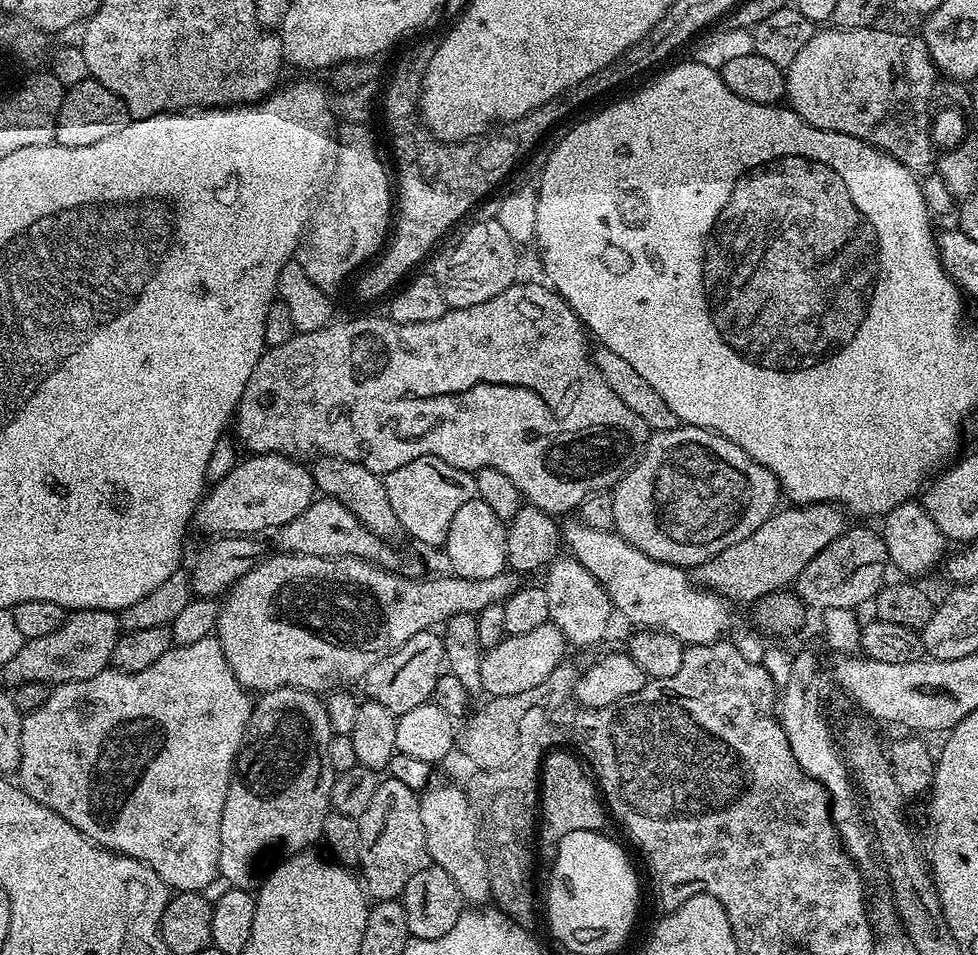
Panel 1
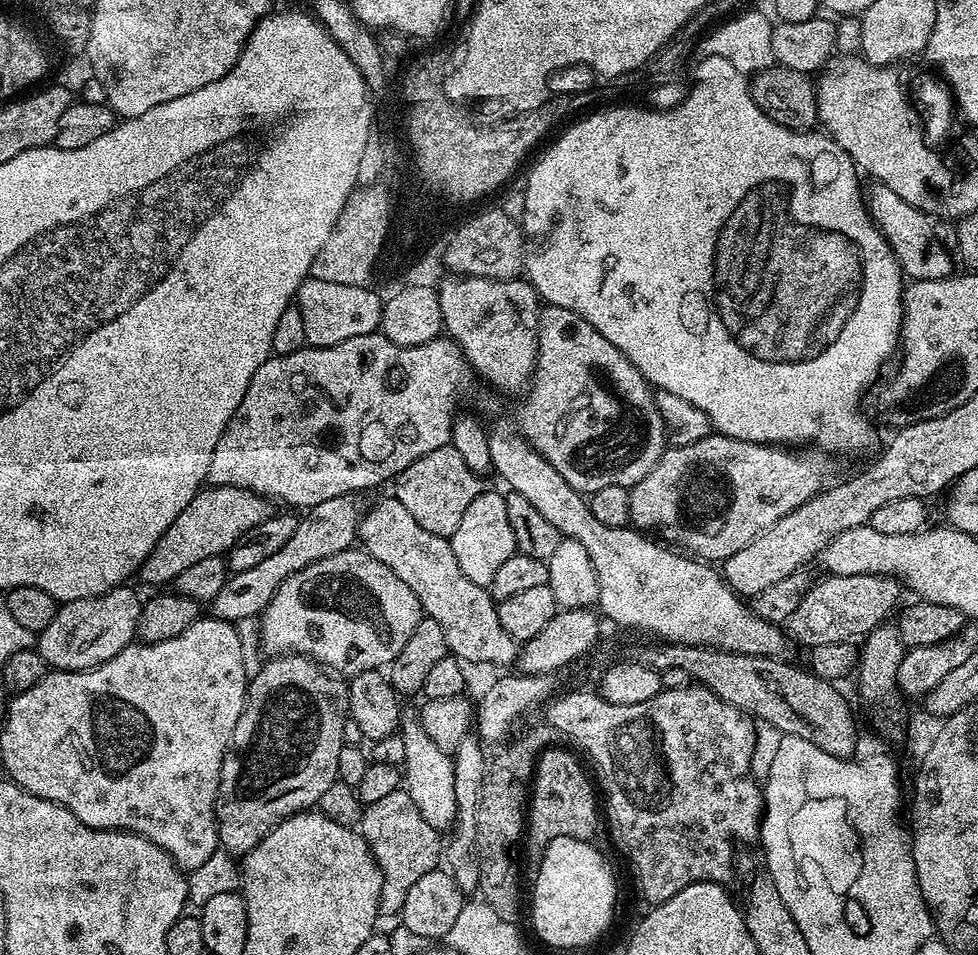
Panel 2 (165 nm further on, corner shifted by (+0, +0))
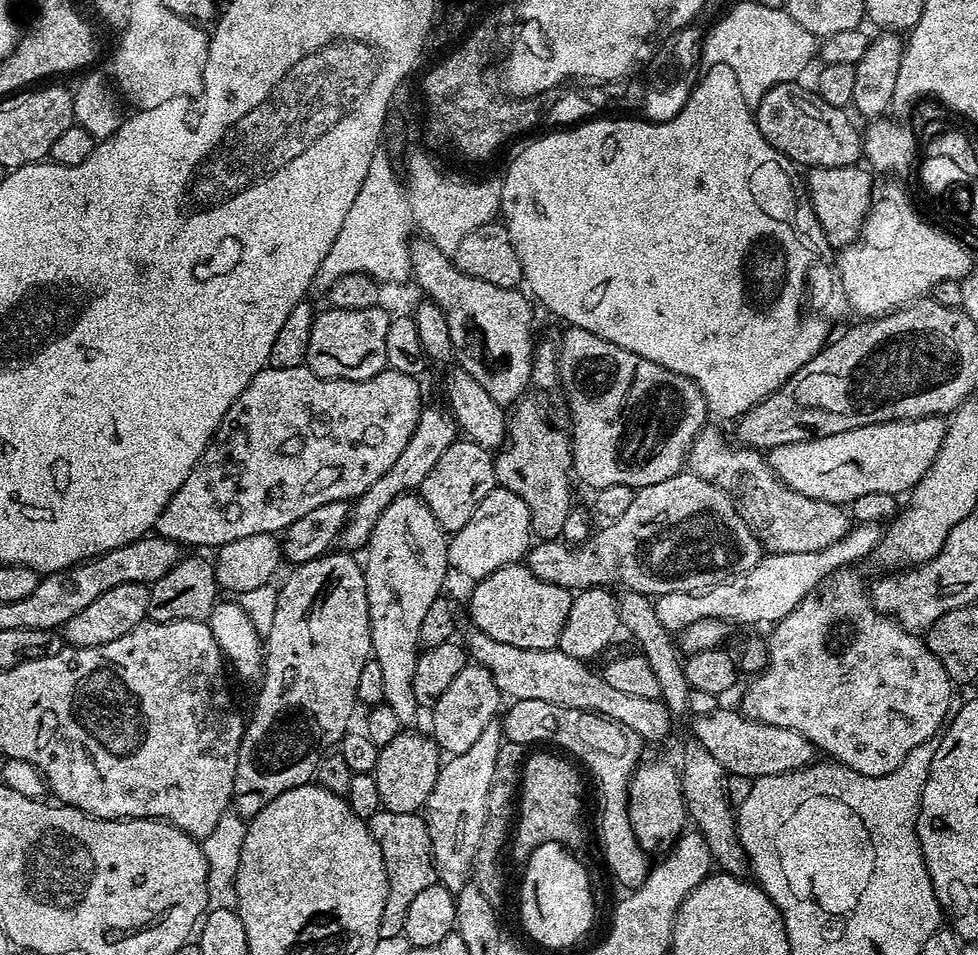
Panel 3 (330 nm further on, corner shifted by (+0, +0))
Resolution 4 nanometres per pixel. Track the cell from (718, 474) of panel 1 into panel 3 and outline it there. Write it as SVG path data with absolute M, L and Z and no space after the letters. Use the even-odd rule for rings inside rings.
M942 416L882 422L874 426L858 426L858 430L846 430L842 434L830 434L826 438L817 440L790 442L786 446L771 449L766 459L778 479L790 490L806 498L818 498L822 502L848 506L852 501L862 498L862 494L896 496L901 494L900 492L907 493L930 470L932 463L938 458L947 430L948 425Z

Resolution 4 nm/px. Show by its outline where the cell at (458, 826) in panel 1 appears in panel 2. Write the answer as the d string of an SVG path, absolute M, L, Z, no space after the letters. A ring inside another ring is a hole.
M401 715L398 734L406 746L402 765L403 791L408 792L410 798L414 798L414 806L418 806L422 818L426 818L432 828L441 834L447 833L456 822L453 757L438 748L438 743L426 734L415 715Z

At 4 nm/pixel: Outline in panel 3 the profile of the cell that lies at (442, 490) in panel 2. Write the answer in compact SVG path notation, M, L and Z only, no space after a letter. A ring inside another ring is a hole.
M458 438L446 450L446 454L438 458L434 470L426 474L418 495L426 502L426 506L430 506L430 514L434 514L445 533L451 534L466 526L474 510L478 510L478 502L482 502L482 498L486 498L486 494L490 494L494 487L497 487L497 483L493 453L472 440Z

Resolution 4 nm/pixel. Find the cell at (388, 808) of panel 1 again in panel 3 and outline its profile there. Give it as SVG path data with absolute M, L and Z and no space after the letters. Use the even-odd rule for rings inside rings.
M383 810L367 817L370 834L374 834L374 842L378 842L378 850L382 850L382 858L388 875L388 893L386 906L382 906L382 922L380 938L394 938L401 935L406 922L406 910L410 910L410 902L426 886L437 883L436 867L432 861L430 834L423 815L394 814Z

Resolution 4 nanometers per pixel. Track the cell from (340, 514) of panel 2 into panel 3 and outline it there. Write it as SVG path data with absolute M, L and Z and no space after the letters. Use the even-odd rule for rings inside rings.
M425 407L421 411L418 426L414 428L410 442L406 442L406 450L402 450L402 454L398 454L398 462L394 462L394 466L390 466L390 470L386 470L386 474L382 474L382 478L378 478L378 482L374 482L374 486L370 486L370 490L366 490L356 497L351 505L346 526L340 531L339 543L348 550L363 549L374 530L374 522L378 522L382 510L386 510L386 506L390 506L390 502L394 502L394 498L419 489L426 474L430 474L430 470L434 470L438 458L442 458L442 454L446 454L446 450L457 439L458 425L451 411L444 409L443 412L440 408Z

